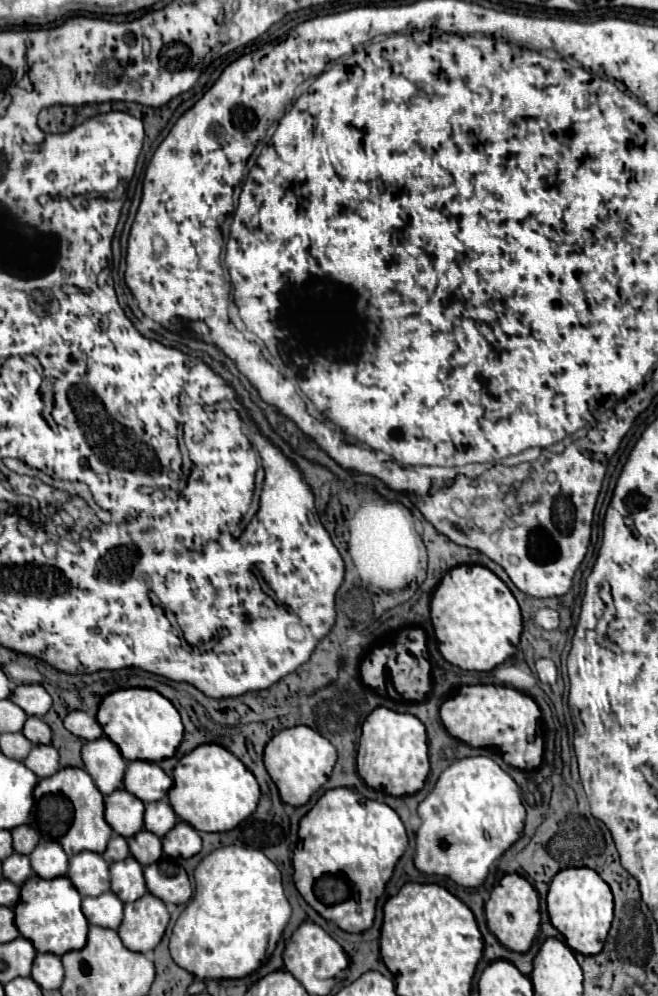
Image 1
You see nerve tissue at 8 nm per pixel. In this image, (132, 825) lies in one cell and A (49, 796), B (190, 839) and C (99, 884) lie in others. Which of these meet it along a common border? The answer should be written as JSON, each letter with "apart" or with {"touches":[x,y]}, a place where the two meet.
{"A":{"touches":[105,817]},"B":"apart","C":"apart"}

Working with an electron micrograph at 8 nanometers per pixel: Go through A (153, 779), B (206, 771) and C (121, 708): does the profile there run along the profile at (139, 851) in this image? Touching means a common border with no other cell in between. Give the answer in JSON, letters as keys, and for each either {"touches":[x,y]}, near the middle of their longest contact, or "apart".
{"A":"apart","B":"apart","C":"apart"}

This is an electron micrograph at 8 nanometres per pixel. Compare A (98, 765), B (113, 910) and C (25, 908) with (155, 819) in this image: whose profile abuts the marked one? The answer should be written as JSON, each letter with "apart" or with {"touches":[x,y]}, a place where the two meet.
{"A":"apart","B":"apart","C":"apart"}

